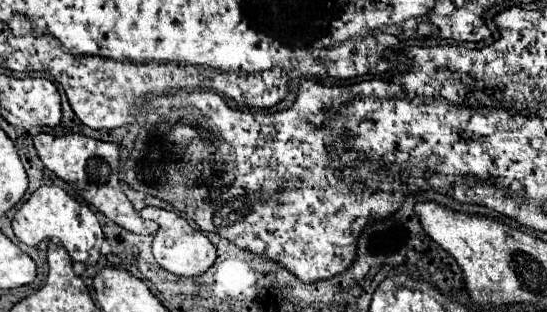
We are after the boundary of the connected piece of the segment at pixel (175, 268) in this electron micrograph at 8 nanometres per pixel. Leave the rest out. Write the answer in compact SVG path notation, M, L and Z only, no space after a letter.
M143 208L141 210L141 218L145 220L153 220L159 224L159 230L153 238L153 256L157 260L157 264L175 274L175 276L183 276L183 278L195 278L205 274L213 262L215 262L215 246L209 242L207 236L203 236L199 230L191 228L189 222L177 214L177 212L169 212L169 210L161 210L161 208Z

